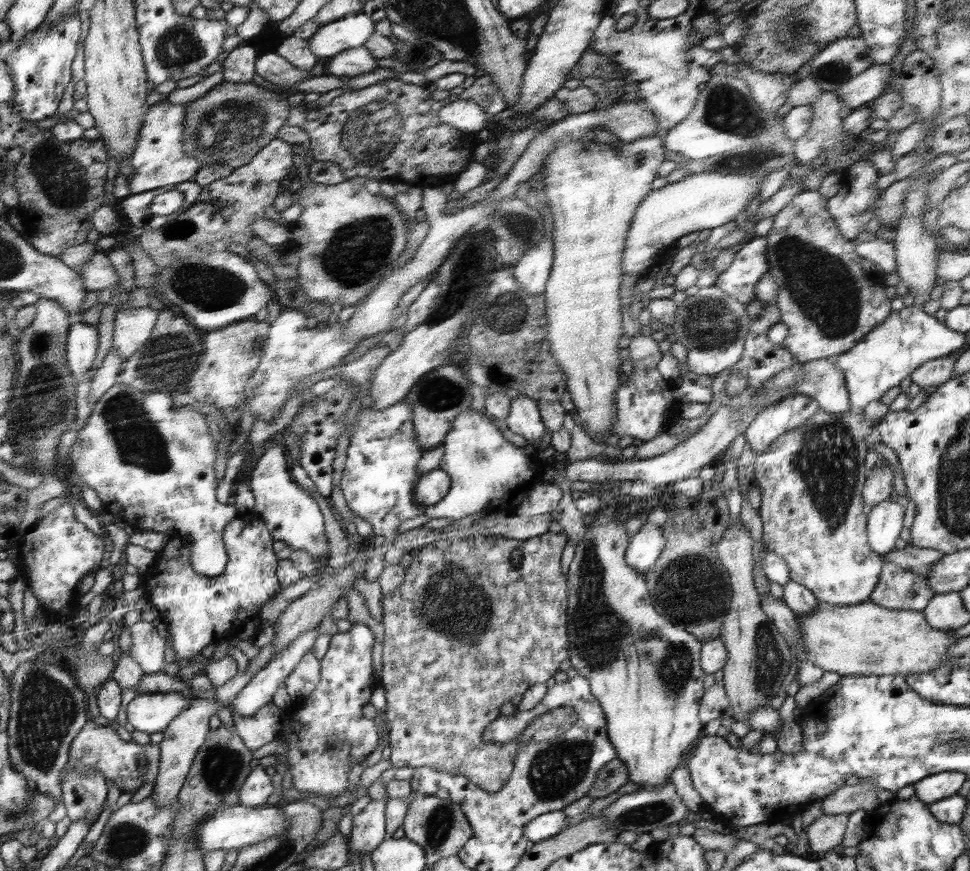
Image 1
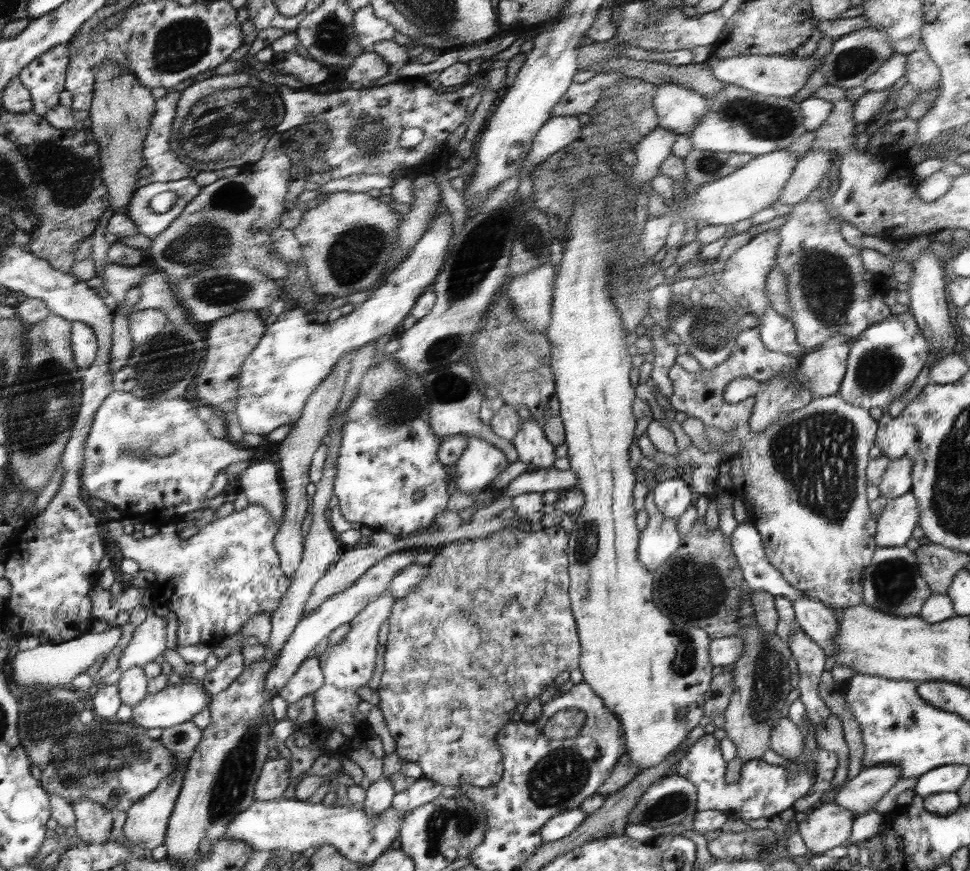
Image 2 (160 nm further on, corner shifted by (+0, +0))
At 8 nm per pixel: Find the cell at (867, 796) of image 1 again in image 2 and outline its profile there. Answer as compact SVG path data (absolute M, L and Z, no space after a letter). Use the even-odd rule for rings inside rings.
M878 763L863 767L855 778L839 787L830 799L854 814L864 814L876 806L899 778L901 774L896 765Z

